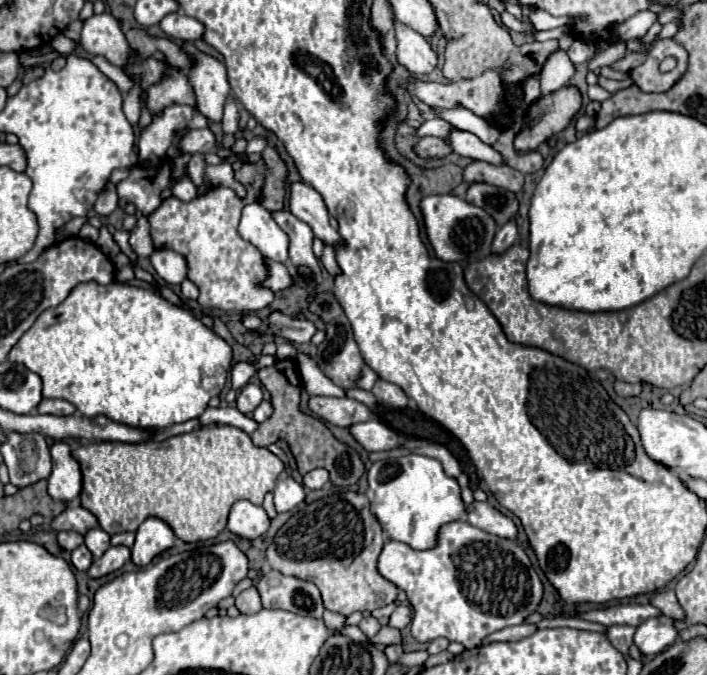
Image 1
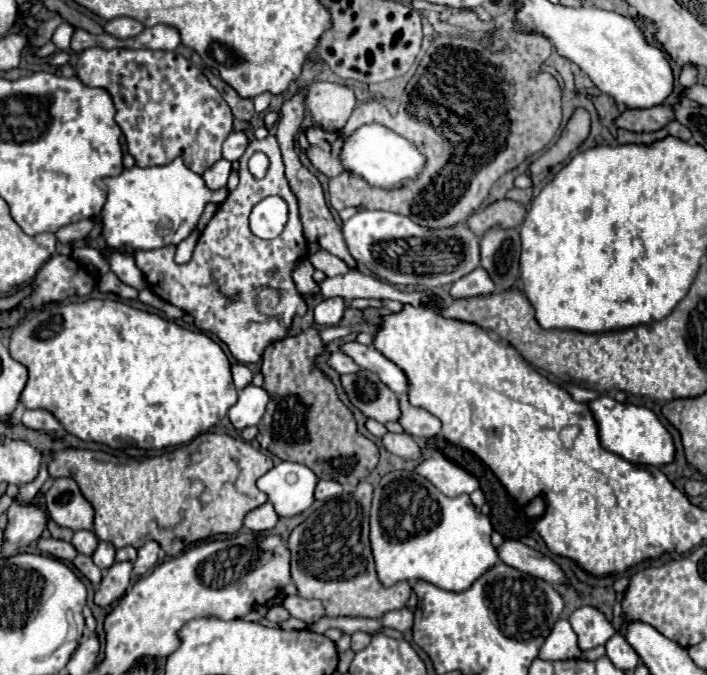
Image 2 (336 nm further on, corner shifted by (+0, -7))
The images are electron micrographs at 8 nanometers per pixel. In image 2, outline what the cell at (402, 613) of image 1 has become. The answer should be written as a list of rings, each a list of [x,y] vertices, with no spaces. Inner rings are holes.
[[[402,608],[402,610],[392,610],[392,612],[384,614],[380,622],[382,622],[382,626],[386,626],[386,628],[394,628],[394,630],[406,632],[406,630],[412,628],[412,618],[414,618],[412,610]]]

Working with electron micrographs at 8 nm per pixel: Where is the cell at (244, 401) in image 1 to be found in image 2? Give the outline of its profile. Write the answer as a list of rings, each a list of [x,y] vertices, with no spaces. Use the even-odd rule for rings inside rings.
[[[248,384],[238,392],[236,404],[230,408],[228,416],[236,430],[242,430],[246,426],[254,426],[260,422],[264,410],[268,404],[268,394],[264,388],[258,388],[254,384]]]

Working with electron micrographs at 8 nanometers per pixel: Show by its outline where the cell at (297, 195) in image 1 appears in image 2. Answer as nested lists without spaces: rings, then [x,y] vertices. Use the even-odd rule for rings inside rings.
[[[340,296],[326,298],[314,308],[314,320],[318,324],[338,324],[344,314],[344,308],[346,308],[344,298],[340,298]]]

